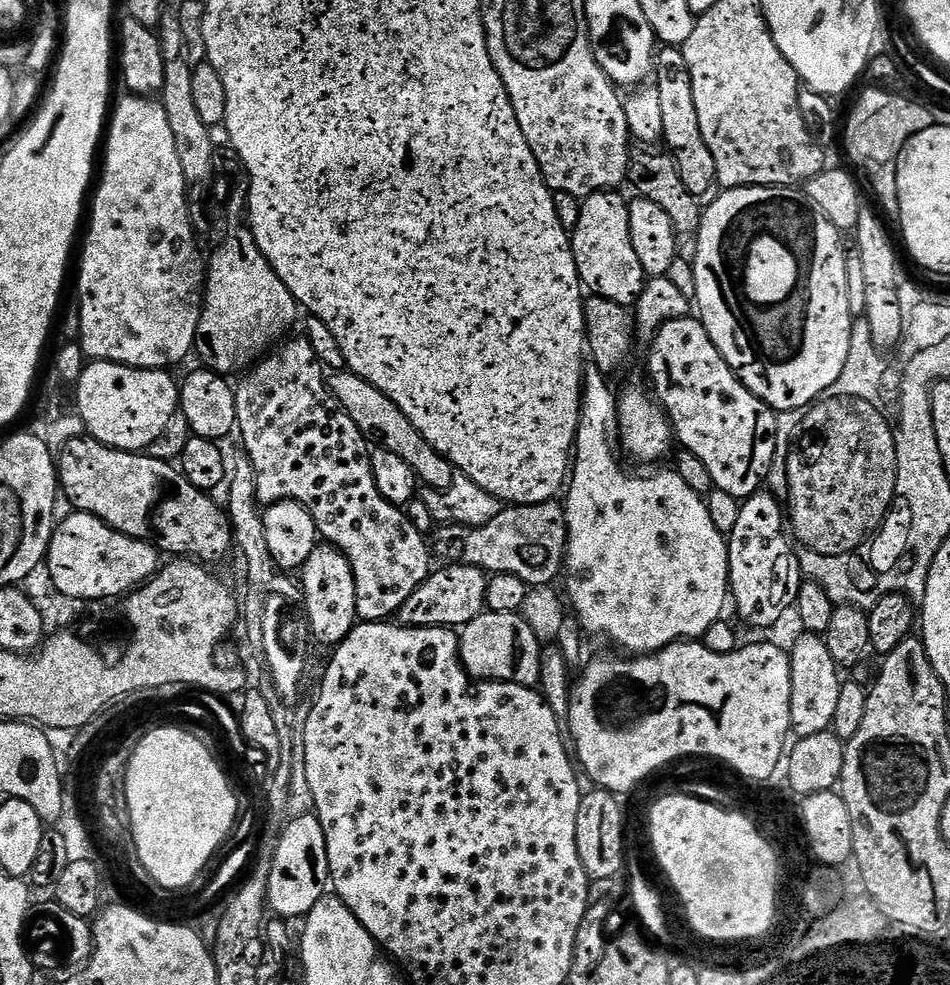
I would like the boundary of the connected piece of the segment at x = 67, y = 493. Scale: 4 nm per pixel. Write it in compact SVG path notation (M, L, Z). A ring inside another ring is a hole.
M85 434L62 444L55 462L59 491L63 499L65 496L72 503L75 511L94 514L114 530L135 540L147 540L161 553L173 552L171 555L176 558L191 558L208 566L216 566L212 564L226 559L228 551L233 551L232 527L227 511L221 505L219 508L209 493L190 486L179 467L169 461L138 452L107 448L102 442Z

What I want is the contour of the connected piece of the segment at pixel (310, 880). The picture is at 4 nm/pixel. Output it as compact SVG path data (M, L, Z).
M315 814L292 816L283 825L279 833L276 847L273 850L273 860L269 872L267 907L277 917L303 918L308 911L326 894L330 884L328 874L328 855L326 854L326 834L320 825L320 819Z

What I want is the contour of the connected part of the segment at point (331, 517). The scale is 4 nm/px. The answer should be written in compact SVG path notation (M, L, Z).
M307 338L299 339L300 340L289 339L287 342L284 342L289 342L289 344L281 343L275 350L269 351L267 355L243 377L245 380L242 381L240 385L237 383L234 388L236 394L236 422L239 435L253 436L253 438L256 439L250 441L249 444L246 445L246 451L248 455L252 457L252 465L256 468L257 477L260 477L260 479L256 481L256 498L260 501L261 505L264 506L274 504L277 500L293 500L306 509L310 514L310 518L314 518L314 526L316 527L319 539L333 544L350 562L350 570L354 570L357 617L359 617L361 621L370 624L378 624L395 617L397 613L399 613L400 607L406 602L406 598L410 598L410 594L414 594L414 590L418 590L418 586L422 586L424 579L430 575L430 569L433 567L433 557L430 555L430 544L426 536L415 529L414 522L410 522L408 513L403 507L386 502L386 498L382 498L382 494L378 494L378 486L374 486L374 470L372 469L370 441L364 437L362 430L358 430L358 426L354 426L354 421L350 419L350 414L346 414L346 410L340 408L339 404L336 403L336 399L332 397L332 393L328 391L326 369L324 365L321 364L320 359L314 354L314 346L310 346L310 342Z

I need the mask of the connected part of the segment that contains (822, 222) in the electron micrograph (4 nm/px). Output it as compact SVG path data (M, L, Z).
M799 187L794 188L730 188L719 193L721 196L712 205L703 209L700 217L700 230L695 237L696 256L694 255L694 282L696 283L695 307L700 307L698 319L706 334L718 346L718 354L734 370L736 377L758 398L762 398L777 414L784 412L799 413L809 404L816 403L825 390L838 382L842 366L846 366L846 354L850 354L853 314L850 298L846 290L846 244L843 244L840 229L835 228L810 202L810 198Z

